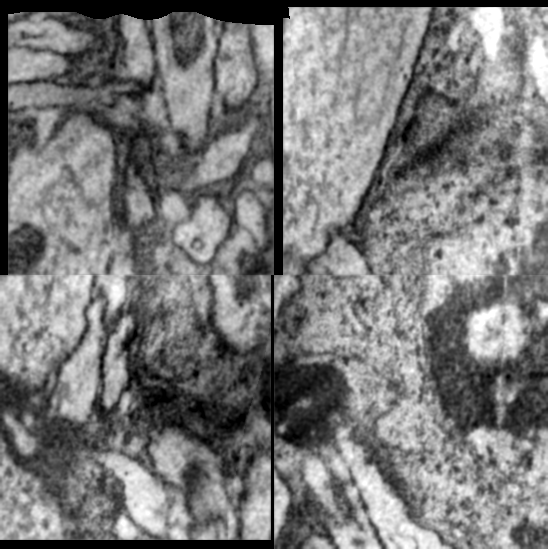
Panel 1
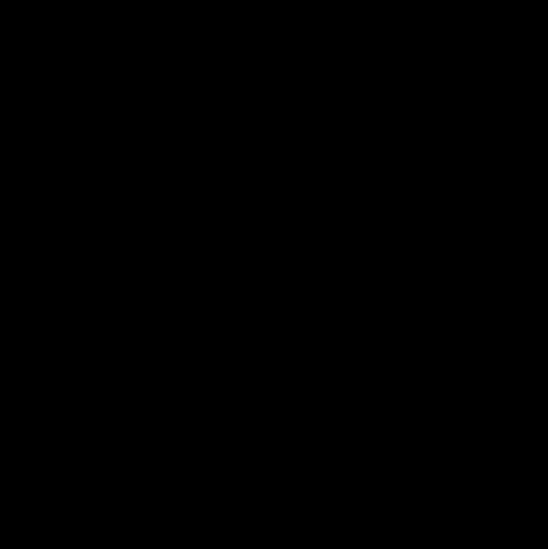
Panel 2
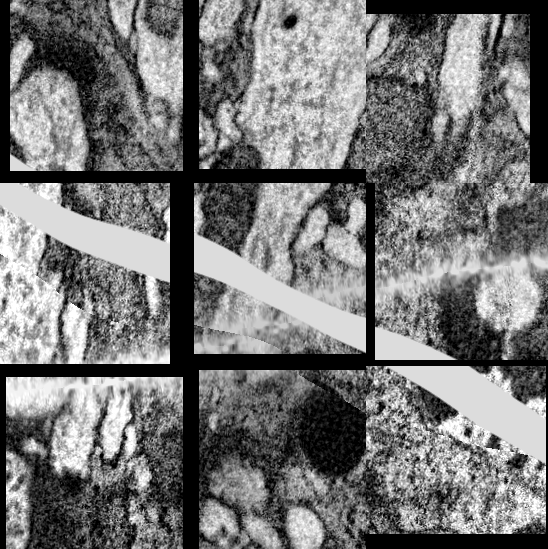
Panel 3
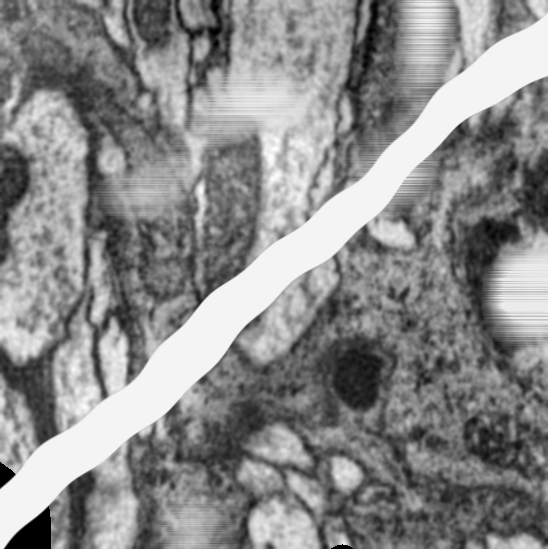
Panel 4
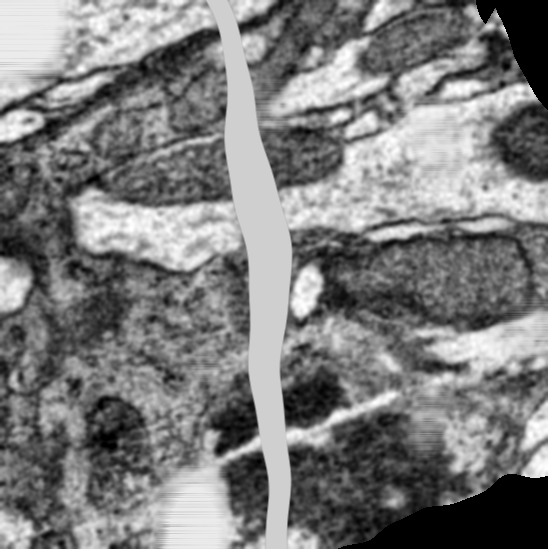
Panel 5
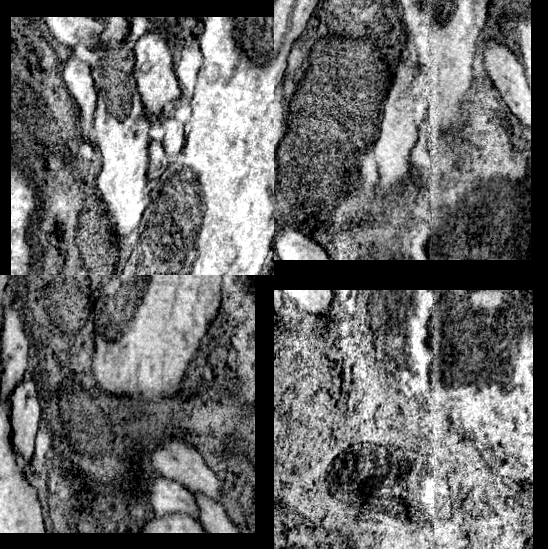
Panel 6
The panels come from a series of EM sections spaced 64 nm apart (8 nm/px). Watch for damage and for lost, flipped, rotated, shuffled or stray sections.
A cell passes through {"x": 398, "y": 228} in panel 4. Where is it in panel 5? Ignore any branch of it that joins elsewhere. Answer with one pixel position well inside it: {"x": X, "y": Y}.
{"x": 306, "y": 290}

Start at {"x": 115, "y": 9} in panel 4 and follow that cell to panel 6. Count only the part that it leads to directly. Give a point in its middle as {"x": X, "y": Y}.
{"x": 78, "y": 76}

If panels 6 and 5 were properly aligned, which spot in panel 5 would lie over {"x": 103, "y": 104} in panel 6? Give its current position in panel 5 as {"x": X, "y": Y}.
{"x": 363, "y": 46}

